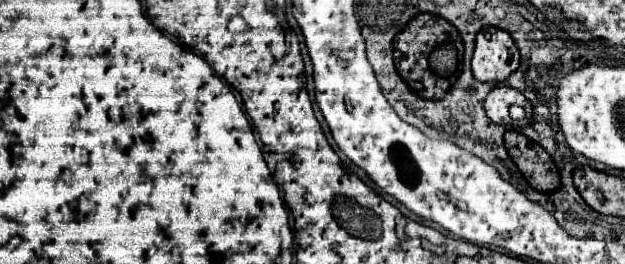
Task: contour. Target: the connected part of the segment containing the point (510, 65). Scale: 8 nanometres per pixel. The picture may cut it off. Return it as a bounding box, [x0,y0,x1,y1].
[472,27,520,83]

